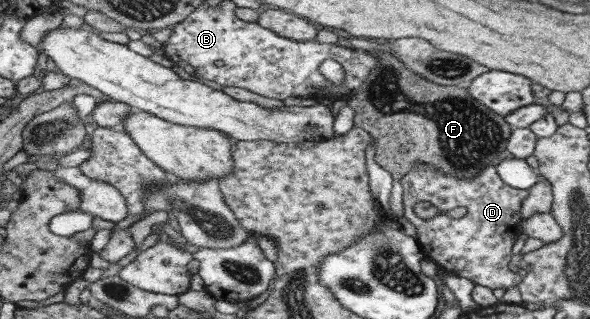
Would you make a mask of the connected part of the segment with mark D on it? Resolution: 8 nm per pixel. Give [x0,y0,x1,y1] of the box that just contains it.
[398,163,527,291]

